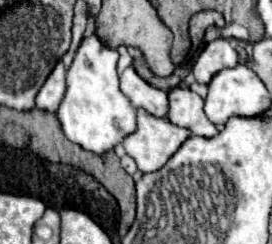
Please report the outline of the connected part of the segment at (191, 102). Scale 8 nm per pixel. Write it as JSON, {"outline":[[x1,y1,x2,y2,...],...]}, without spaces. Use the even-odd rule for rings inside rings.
{"outline":[[177,86,167,92,169,96,169,114,167,120,171,124,189,128,191,134,211,138,217,134,215,124,211,124,203,112,203,98,189,88]]}

